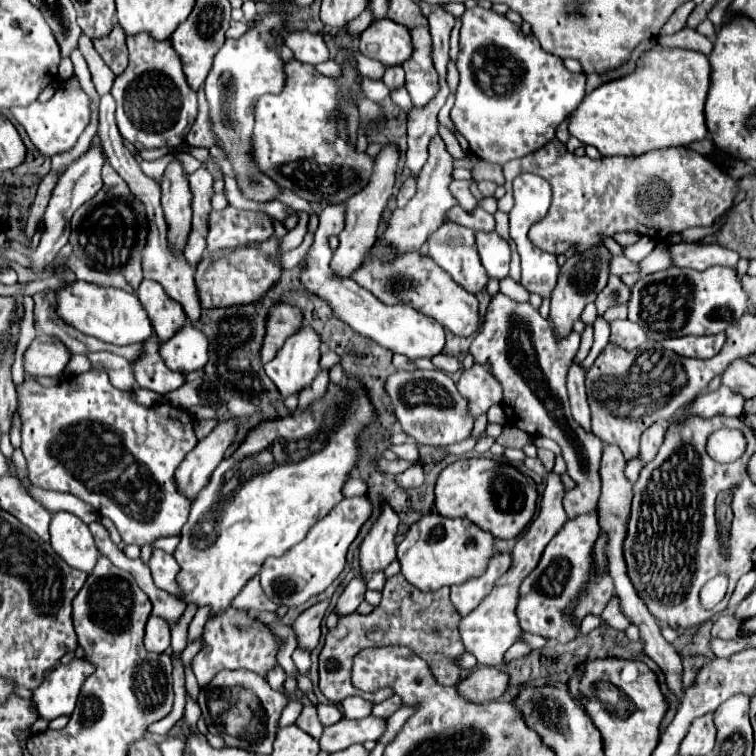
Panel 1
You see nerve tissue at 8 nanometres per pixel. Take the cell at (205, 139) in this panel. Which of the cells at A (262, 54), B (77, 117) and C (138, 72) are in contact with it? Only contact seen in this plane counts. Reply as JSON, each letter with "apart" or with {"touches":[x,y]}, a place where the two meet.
{"A":{"touches":[209,116]},"B":"apart","C":{"touches":[190,129]}}

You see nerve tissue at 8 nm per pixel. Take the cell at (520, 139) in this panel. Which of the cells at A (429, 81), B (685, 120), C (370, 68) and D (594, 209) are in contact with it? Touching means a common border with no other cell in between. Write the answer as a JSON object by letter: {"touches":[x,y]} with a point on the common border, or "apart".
{"A":"apart","B":{"touches":[577,106]},"C":"apart","D":{"touches":[528,154]}}

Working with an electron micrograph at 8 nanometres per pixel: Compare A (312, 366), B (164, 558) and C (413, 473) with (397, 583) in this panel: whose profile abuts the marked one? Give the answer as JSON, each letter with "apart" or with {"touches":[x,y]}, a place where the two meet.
{"A":"apart","B":"apart","C":"apart"}

